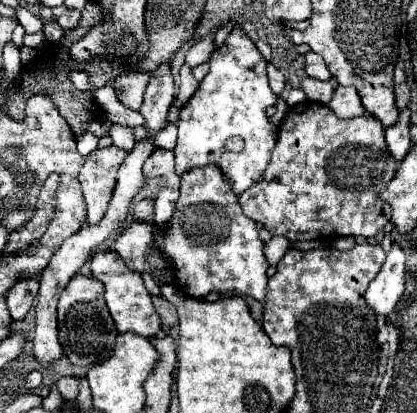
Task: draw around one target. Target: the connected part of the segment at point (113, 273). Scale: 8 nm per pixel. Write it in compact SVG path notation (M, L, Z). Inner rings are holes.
M103 251L103 253L93 255L91 275L105 283L105 301L107 301L107 307L111 311L111 317L119 333L131 331L145 339L153 339L153 335L157 335L157 331L161 329L161 319L153 307L149 291L145 289L143 277L135 271L129 271L123 259L115 251Z

